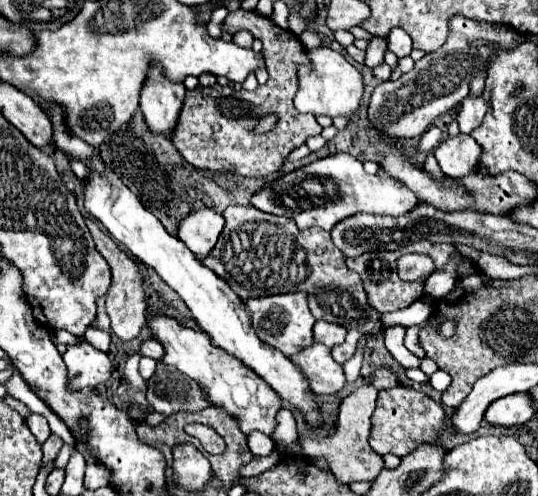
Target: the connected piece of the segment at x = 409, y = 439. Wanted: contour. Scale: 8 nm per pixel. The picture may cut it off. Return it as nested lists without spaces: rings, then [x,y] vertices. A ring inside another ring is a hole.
[[[395,386],[389,390],[381,390],[377,398],[377,408],[371,416],[371,436],[369,444],[377,454],[395,454],[399,458],[413,452],[423,442],[437,440],[439,434],[447,428],[447,416],[441,404],[433,402],[419,390]]]

